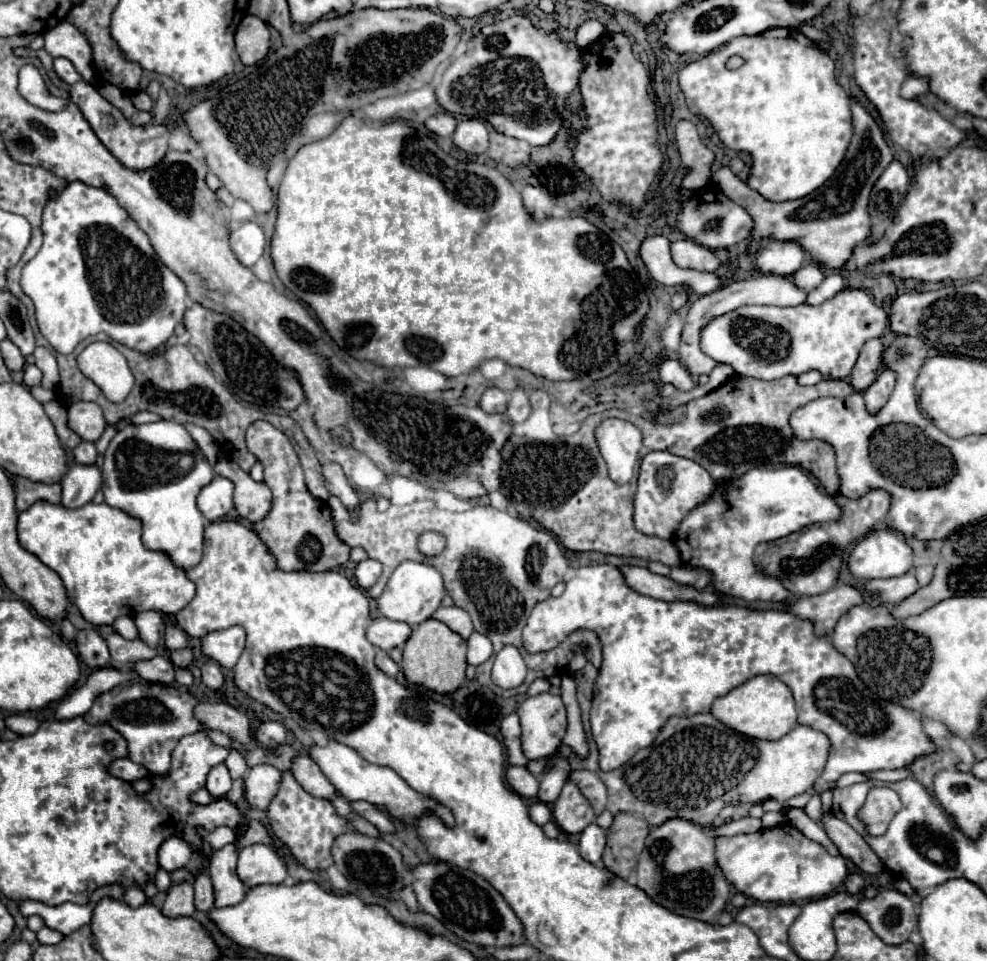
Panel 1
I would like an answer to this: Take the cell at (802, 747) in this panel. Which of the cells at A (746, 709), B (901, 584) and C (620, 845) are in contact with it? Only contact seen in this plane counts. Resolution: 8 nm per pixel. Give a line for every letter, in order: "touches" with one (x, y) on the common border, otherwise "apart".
A: touches (746, 734)
B: apart
C: touches (637, 814)

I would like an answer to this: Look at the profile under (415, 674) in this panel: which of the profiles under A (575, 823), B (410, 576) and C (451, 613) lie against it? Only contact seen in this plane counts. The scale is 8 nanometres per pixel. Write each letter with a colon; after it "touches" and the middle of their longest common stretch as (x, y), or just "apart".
A: apart
B: touches (423, 621)
C: touches (449, 628)

